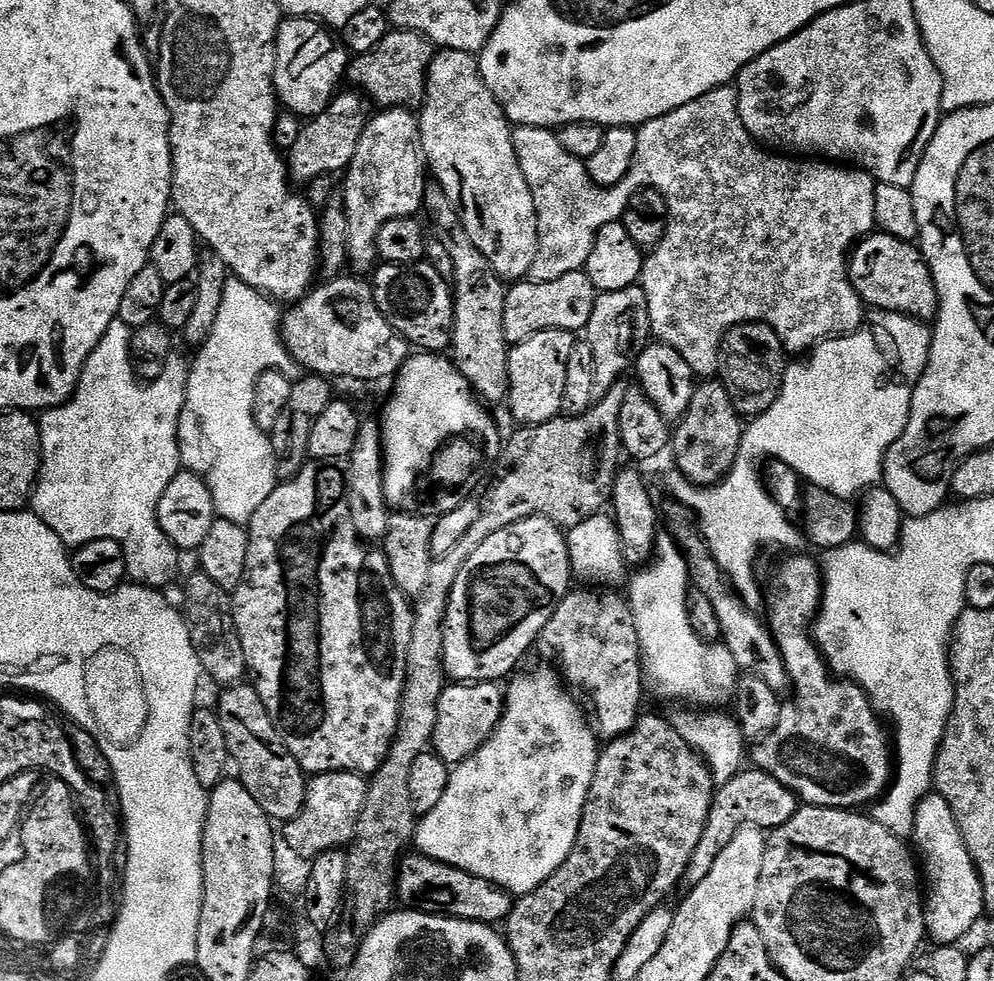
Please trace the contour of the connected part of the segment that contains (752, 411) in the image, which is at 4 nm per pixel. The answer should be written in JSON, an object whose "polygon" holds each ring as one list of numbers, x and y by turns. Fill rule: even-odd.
{"polygon":[[744,324,724,336,716,362,718,380,724,385,737,417,755,418,774,406,784,380,784,359,785,353,778,347,775,334,767,326]]}

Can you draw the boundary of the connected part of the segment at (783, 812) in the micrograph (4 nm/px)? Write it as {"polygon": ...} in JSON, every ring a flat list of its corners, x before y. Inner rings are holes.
{"polygon":[[759,770,753,773,742,772,713,793,706,826,703,827,702,836,694,848,694,853,690,856,690,862,687,863,678,885,679,891,682,890,681,893,692,892,710,874,711,867,717,862,722,850,734,840,735,834,744,829,771,832,788,822,798,810,796,797,782,787,773,776]]}

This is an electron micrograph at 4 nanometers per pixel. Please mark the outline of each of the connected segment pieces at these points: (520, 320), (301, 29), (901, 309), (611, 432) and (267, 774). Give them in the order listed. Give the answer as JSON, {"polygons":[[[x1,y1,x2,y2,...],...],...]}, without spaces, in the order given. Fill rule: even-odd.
{"polygons":[[[587,271,571,272,558,282,533,284,516,282,507,289,502,314,504,340,510,346,522,344,539,332,558,331,571,334,583,333,590,322,598,293,588,278]],[[288,18,285,21,276,29,270,65,272,90,285,113,297,118,311,118,325,112,337,95,336,87,346,76,346,56,337,41,332,41,333,33,317,21,307,18]],[[873,234,861,240,851,253,848,279,869,309,881,308,884,312,913,316,916,322,936,319,938,301,932,287,932,275,921,257,919,247,901,244,899,240,883,234]],[[618,383,599,402,593,403,587,412,583,412,577,420,557,418,536,427,521,427,508,440,508,445,500,452,500,461,496,464,496,477,488,488,484,500,479,501,480,513,470,526,462,540,442,558,433,560,430,575,426,578,422,590,411,601,412,604,412,633,408,636,408,673,402,676,402,691,400,694,400,717,396,727,396,736,388,751,388,757,382,766,368,780,366,802,362,806,362,814,358,818,356,834,351,844,347,845,344,861,346,862,346,880,344,890,347,903,356,904,356,917,353,918,352,932,356,938,363,937,367,929,371,928,381,916,393,907,394,889,396,887,396,873,402,863,402,857,409,851,416,835,417,821,411,810,410,770,420,755,427,753,432,740,434,722,438,712,438,698,444,693,446,677,443,673,444,660,440,655,442,638,444,637,444,615,450,598,450,590,454,590,454,582,458,578,462,566,474,558,474,550,490,538,490,534,498,534,498,530,506,530,506,526,514,526,514,522,538,518,549,520,561,530,575,528,586,522,591,516,597,515,600,508,609,503,612,498,612,485,618,475,616,463,622,460,620,447,620,431,618,430,618,414,622,412,622,402,629,389,623,383]],[[244,686,237,687,235,690,224,690,224,692,220,696,220,728,224,731,224,742,222,741,223,747,226,749,227,755,230,757,232,755,232,760,236,763,236,772,235,775,238,777,239,782,244,789,250,794,250,798,254,798,254,802,259,806,260,811,264,813,265,816,268,817,269,821,276,822,276,820,280,820,279,822,287,822,292,820,293,818,300,813,300,806,304,803,304,790,306,787,306,776,304,772,301,771,299,765,296,764,296,761,292,759,291,756,285,755,284,752,277,750,269,743,271,738,271,726,268,722,268,717,264,714,264,707,262,707,259,702,251,702,252,704,247,704,248,696,250,700,250,692,244,689]]]}

